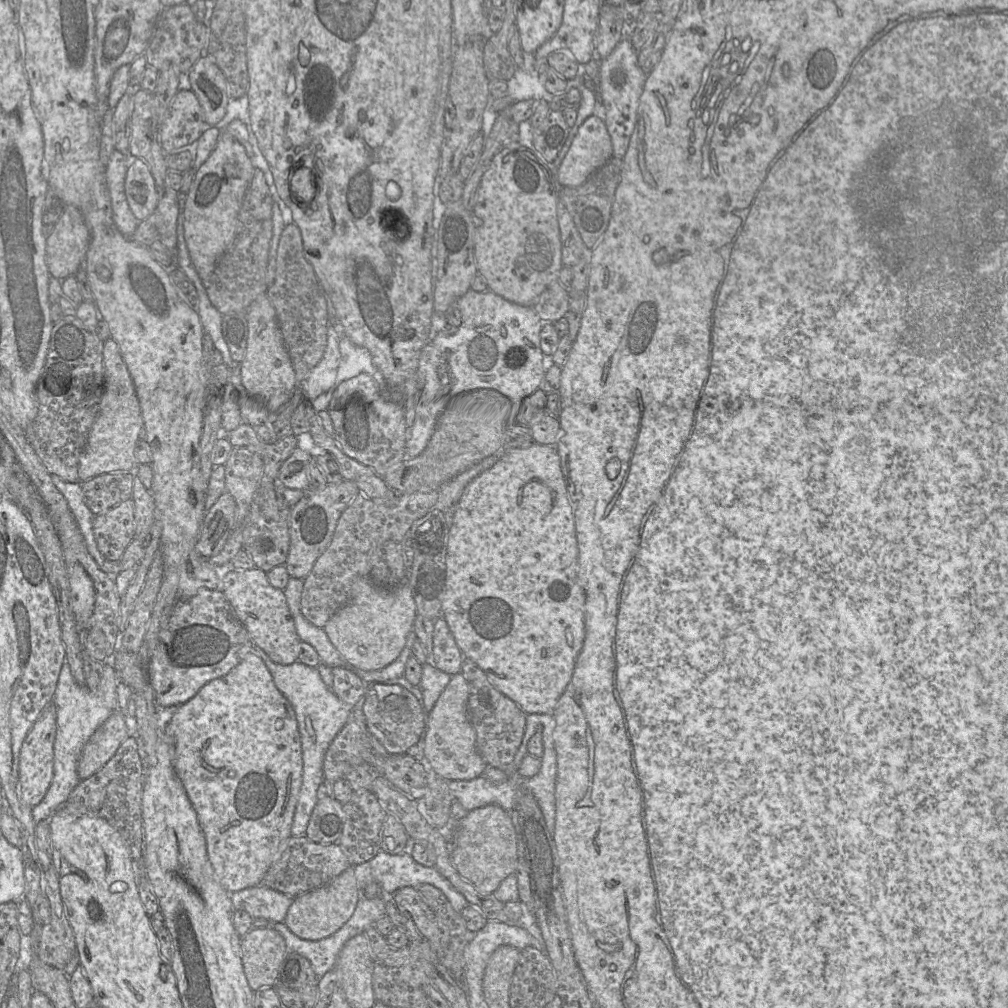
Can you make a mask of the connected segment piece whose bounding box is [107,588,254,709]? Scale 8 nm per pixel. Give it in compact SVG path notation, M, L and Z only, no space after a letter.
M203 588L195 596L177 601L166 626L158 635L146 670L143 668L140 653L130 653L118 648L113 655L108 655L107 659L111 659L119 681L129 686L132 691L143 688L149 682L158 706L161 709L175 709L193 698L208 682L231 671L244 656L253 652L253 645L251 637L224 592Z

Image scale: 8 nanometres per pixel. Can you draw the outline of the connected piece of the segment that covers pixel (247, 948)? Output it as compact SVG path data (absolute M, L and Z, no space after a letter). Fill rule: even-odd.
M251 928L241 938L243 968L253 991L275 985L286 953L284 938L272 928Z

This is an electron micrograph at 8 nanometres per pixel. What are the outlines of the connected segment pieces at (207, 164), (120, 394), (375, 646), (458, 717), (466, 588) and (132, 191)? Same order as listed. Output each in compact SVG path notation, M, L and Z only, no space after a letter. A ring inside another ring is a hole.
M226 130L220 131L214 150L196 172L184 207L184 237L191 261L202 281L209 279L219 258L235 237L243 198L255 171L244 146Z
M109 338L103 348L103 386L97 418L89 432L78 466L79 482L104 473L133 471L137 466L135 447L143 427L142 406L118 344Z
M356 581L350 600L333 614L323 629L334 647L352 667L373 671L382 669L397 659L409 632L413 630L416 615L415 600L407 581L393 589L383 589L369 581Z
M462 673L452 678L428 714L424 762L438 776L452 780L472 780L482 775L487 763L476 747L476 734L468 717L468 683Z
M532 443L526 447L505 449L500 460L469 483L452 513L446 554L442 617L446 620L464 657L478 664L500 692L515 702L526 714L552 714L572 678L578 655L584 644L586 610L587 595L579 564L575 510L556 446Z
M141 158L129 166L125 178L125 194L134 216L143 221L157 207L155 180L149 166Z

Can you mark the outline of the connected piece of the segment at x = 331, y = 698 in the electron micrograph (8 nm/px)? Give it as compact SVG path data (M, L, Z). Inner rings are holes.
M258 653L270 671L277 689L290 702L296 714L302 745L303 774L302 785L294 813L291 835L304 836L312 811L318 802L317 790L323 782L325 753L344 725L352 717L352 708L341 701L321 678L316 667L299 661L290 665L273 662L266 653Z

